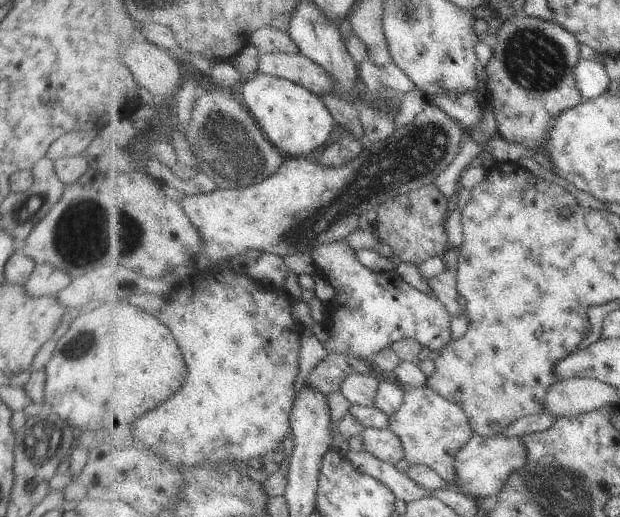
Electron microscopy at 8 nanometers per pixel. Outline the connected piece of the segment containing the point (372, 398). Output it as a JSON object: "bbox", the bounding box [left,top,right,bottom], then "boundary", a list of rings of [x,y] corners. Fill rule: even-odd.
{"bbox":[341,375,383,407],"boundary":[[[352,375],[346,379],[341,391],[354,405],[373,407],[377,403],[382,380],[383,376],[381,375]]]}

